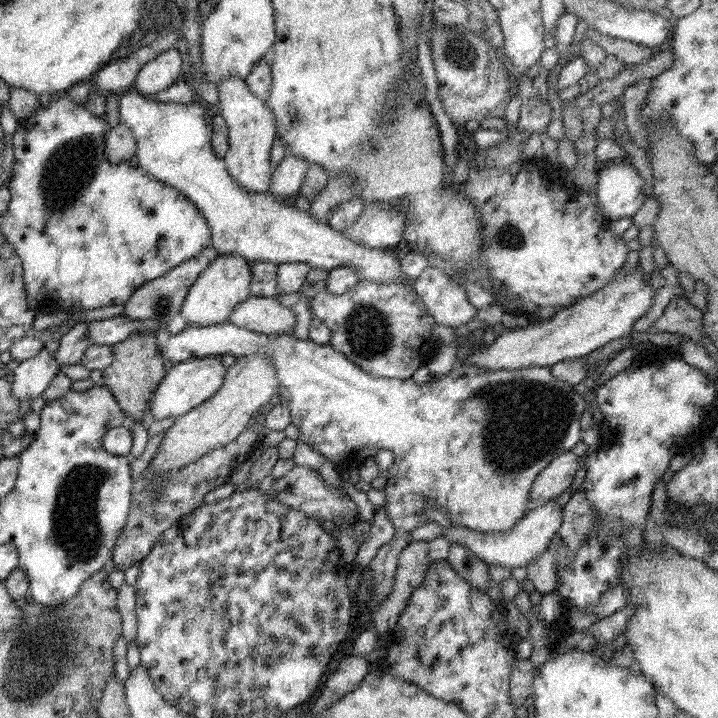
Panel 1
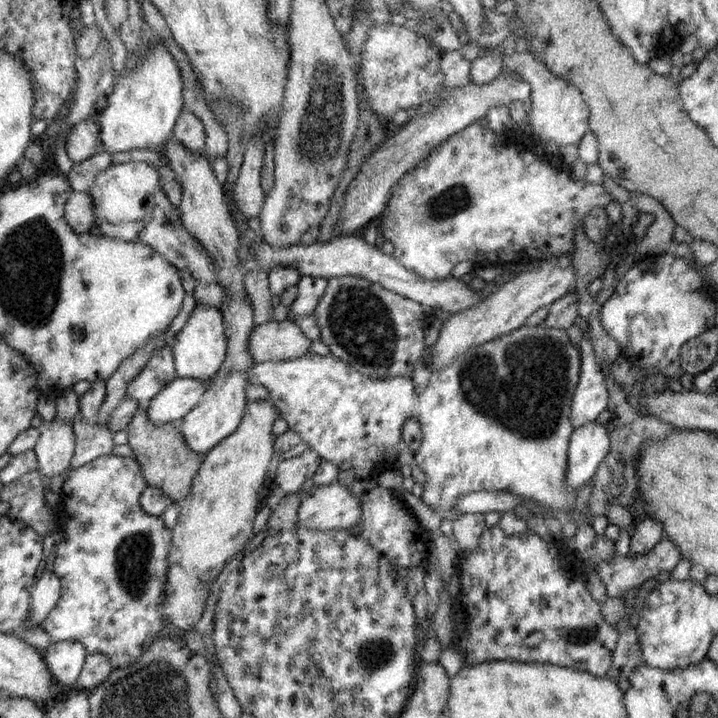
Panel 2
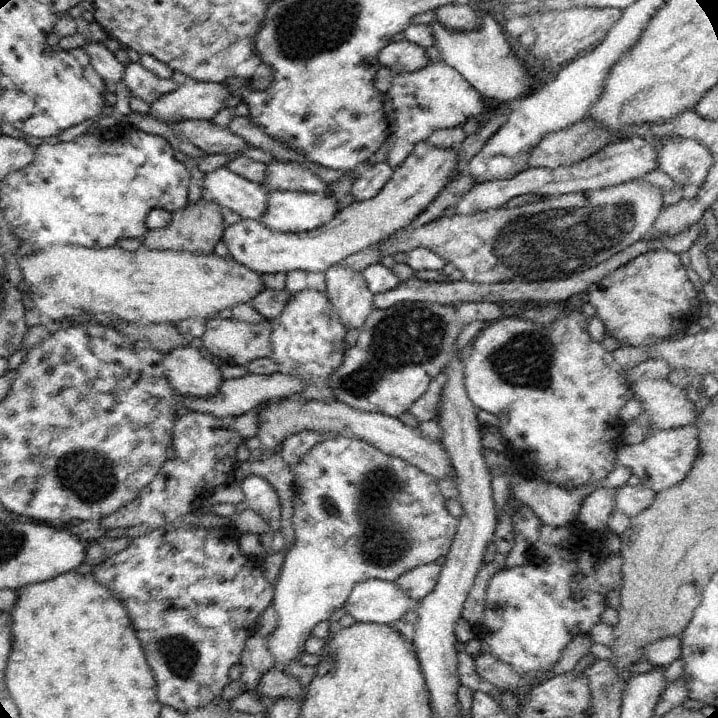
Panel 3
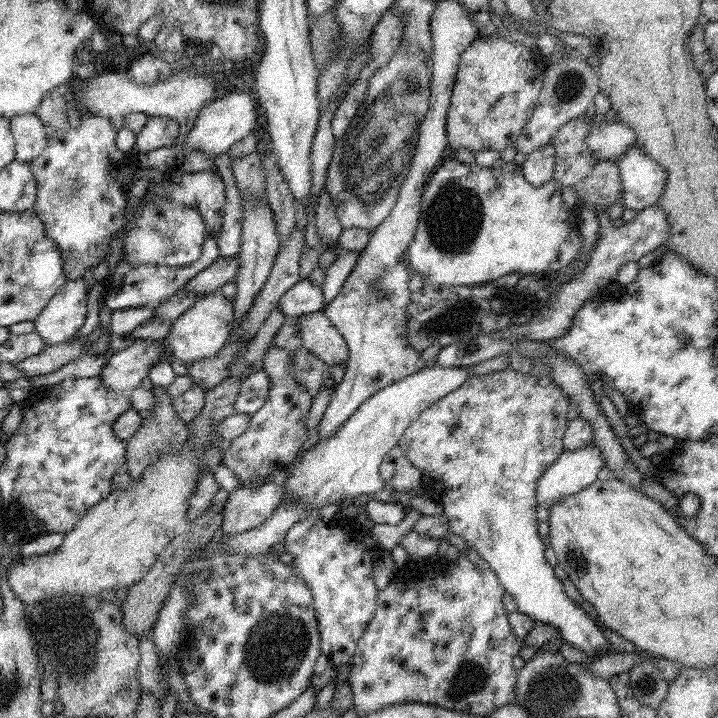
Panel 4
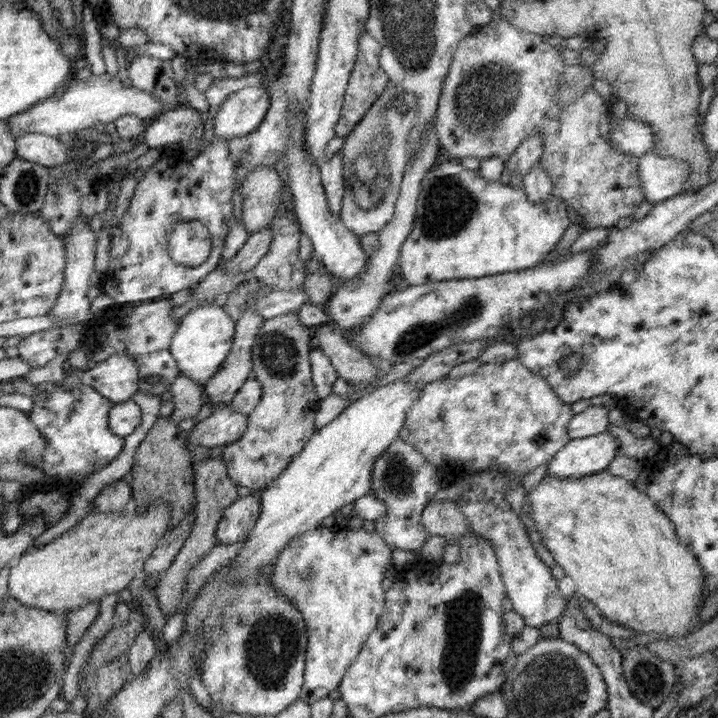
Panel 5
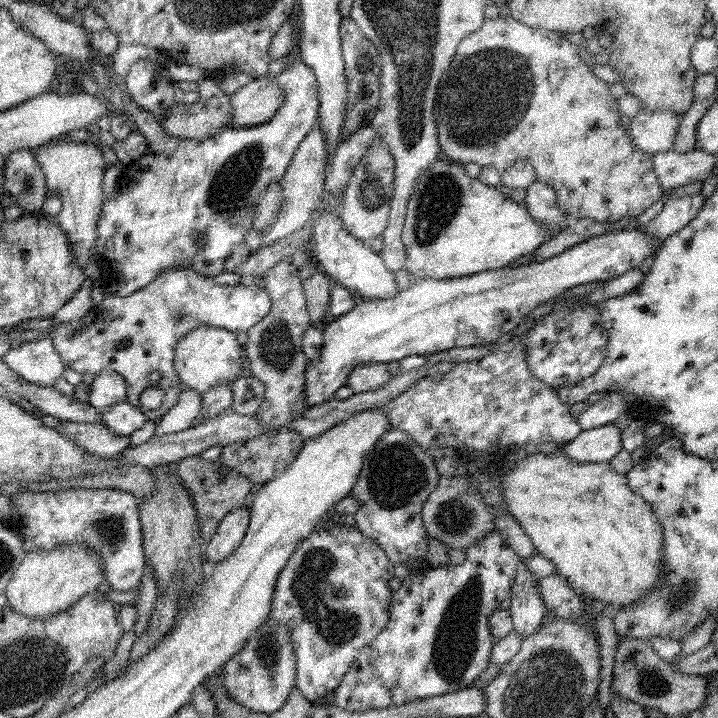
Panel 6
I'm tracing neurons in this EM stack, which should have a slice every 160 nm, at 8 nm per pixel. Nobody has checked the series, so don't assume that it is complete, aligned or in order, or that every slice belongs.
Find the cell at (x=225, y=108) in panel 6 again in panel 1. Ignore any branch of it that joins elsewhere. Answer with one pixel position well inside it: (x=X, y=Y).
(x=121, y=146)

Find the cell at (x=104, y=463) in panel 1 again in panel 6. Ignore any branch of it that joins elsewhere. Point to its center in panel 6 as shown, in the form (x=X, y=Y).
(x=99, y=440)

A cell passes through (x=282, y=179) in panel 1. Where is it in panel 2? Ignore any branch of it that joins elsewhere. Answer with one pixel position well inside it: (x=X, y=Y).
(x=248, y=196)

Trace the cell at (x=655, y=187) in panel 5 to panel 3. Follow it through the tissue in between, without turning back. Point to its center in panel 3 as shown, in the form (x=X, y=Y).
(x=662, y=460)

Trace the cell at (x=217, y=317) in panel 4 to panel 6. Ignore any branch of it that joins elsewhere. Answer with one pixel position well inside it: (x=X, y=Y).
(x=209, y=357)

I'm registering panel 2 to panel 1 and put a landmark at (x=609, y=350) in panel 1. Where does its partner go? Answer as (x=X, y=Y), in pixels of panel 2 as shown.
(x=596, y=279)

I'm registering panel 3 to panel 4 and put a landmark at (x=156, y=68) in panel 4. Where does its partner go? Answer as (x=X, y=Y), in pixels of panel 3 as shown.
(x=463, y=20)

